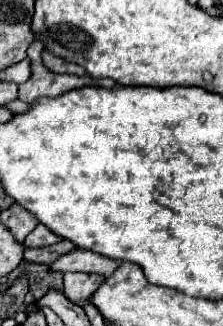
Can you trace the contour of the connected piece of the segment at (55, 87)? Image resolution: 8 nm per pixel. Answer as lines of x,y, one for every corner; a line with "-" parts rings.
36,39
27,50
32,75
26,83
20,85
22,101
34,103
42,97
60,97
60,95
64,95
72,89
80,89
80,87
106,87
106,89
114,87
112,79
94,79
90,75
76,77
76,75
52,73
42,65
42,51
44,51
44,45
40,43
40,39

